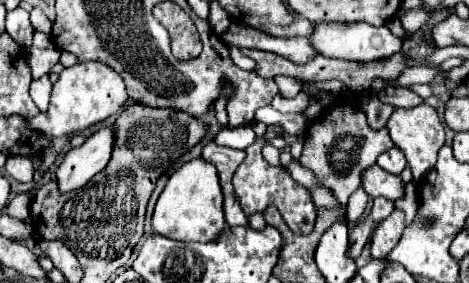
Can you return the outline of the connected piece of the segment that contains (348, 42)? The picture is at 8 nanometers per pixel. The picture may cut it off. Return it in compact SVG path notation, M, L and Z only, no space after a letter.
M313 23L315 33L311 43L325 57L339 57L347 61L375 61L381 57L391 57L401 51L403 41L395 37L387 27L373 27L367 23Z

